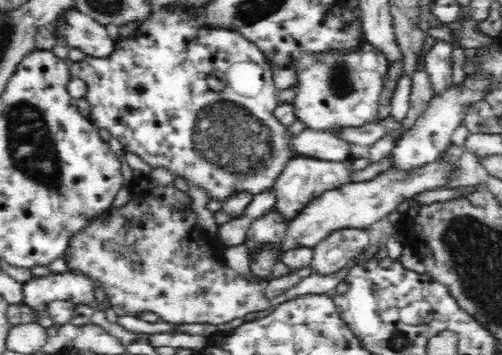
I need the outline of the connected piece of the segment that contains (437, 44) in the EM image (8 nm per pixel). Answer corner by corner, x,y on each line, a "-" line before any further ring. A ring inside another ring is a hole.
442,39
434,41
434,45
428,49
425,66
432,81
435,95
442,93
444,89
448,89
454,83
450,43
442,41

